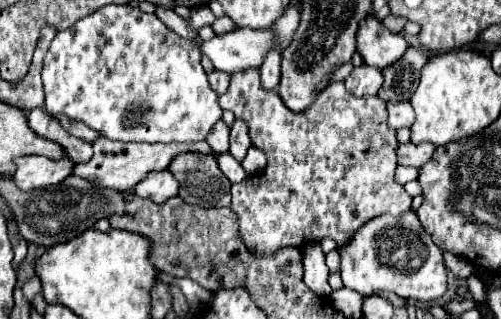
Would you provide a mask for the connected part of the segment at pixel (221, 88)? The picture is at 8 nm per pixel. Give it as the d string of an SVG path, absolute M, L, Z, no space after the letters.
M215 68L209 72L209 82L211 82L211 88L215 88L219 96L227 90L229 80L231 80L231 76L229 76L227 72L219 72L219 70L215 70Z

